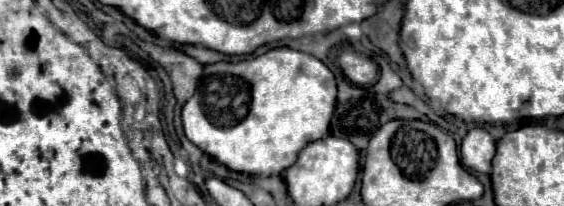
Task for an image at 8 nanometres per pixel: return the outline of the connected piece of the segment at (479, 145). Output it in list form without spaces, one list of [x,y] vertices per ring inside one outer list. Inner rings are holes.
[[[473,128],[461,142],[461,163],[469,170],[489,174],[495,156],[495,140],[483,128]]]

